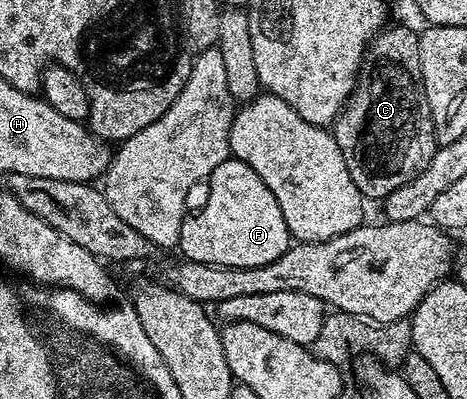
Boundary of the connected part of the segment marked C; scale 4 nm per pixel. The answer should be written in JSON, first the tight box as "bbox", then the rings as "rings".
{"bbox":[332,24,436,200],"rings":[[[390,24],[375,37],[372,43],[374,67],[370,70],[366,91],[362,95],[359,93],[349,103],[348,109],[332,126],[334,139],[338,141],[338,147],[344,156],[344,164],[348,164],[348,172],[363,199],[366,200],[370,200],[370,198],[385,200],[389,194],[396,192],[396,188],[410,182],[429,164],[436,149],[434,121],[430,115],[422,83],[418,36],[417,29],[409,30],[406,26]]]}

